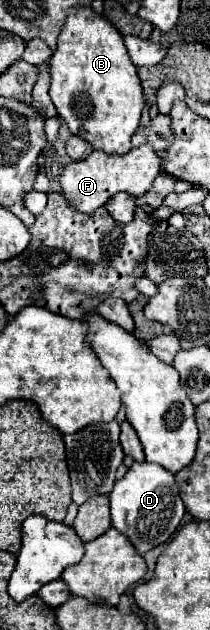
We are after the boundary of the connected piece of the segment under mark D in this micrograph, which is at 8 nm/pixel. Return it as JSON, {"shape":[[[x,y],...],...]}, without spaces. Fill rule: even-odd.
{"shape":[[[134,462],[128,468],[126,476],[118,480],[110,492],[110,512],[112,526],[126,534],[140,554],[146,554],[148,550],[166,544],[176,534],[184,516],[184,502],[180,498],[172,472],[160,464]]]}

